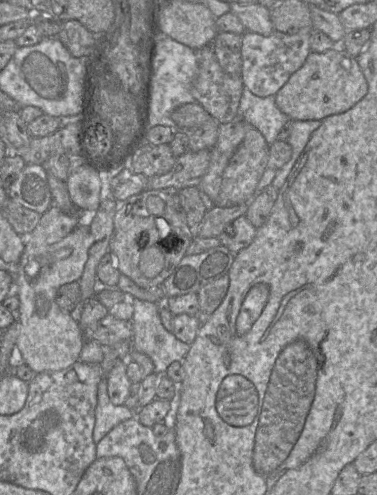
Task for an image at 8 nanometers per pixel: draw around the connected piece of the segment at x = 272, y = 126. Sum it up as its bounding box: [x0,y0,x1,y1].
[238,87,290,145]

